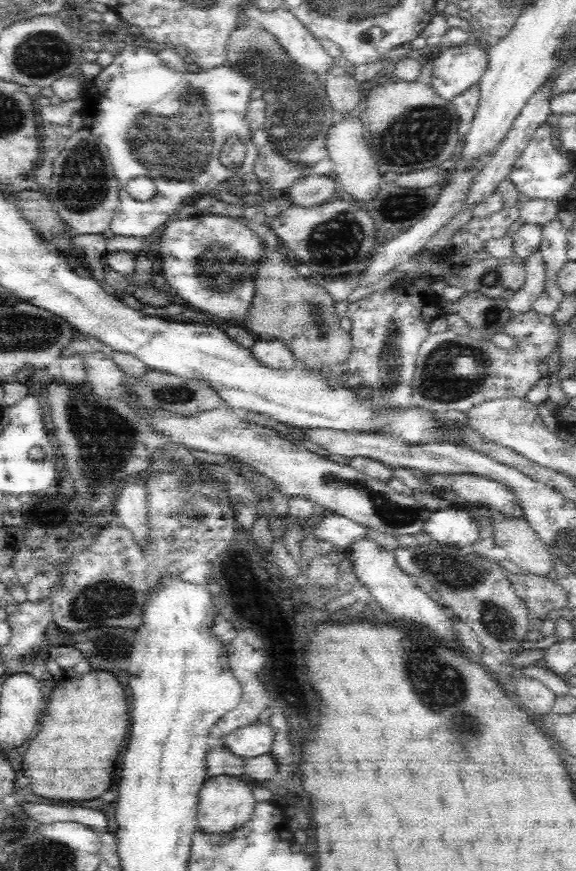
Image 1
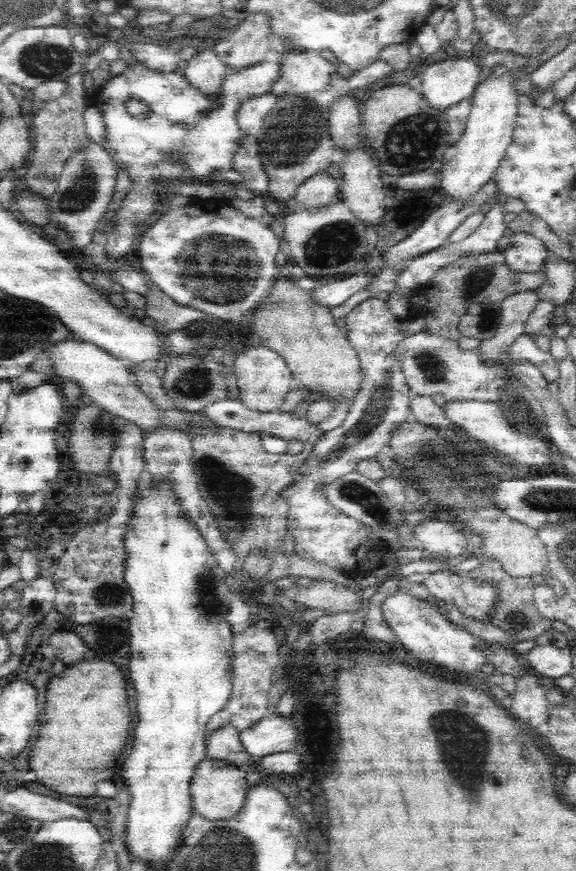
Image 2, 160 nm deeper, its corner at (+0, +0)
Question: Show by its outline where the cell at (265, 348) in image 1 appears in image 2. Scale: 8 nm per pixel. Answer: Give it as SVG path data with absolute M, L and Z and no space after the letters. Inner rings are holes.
M246 347L239 349L235 358L234 372L236 372L239 399L244 407L260 413L276 412L290 392L292 375L286 367L284 359L270 347Z

